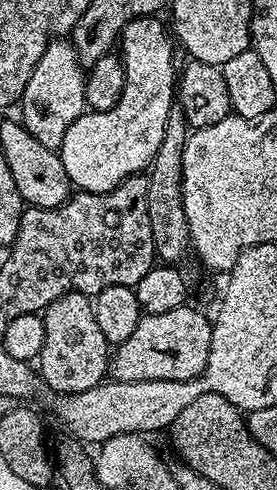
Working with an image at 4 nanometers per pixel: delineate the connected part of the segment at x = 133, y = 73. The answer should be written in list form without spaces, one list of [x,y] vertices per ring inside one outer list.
[[[138,16],[120,37],[119,55],[125,65],[125,85],[123,98],[119,98],[116,106],[106,112],[86,111],[67,126],[59,155],[74,189],[115,190],[129,176],[144,173],[162,151],[169,115],[175,112],[175,68],[173,72],[174,45],[170,33],[159,21],[157,16]]]

